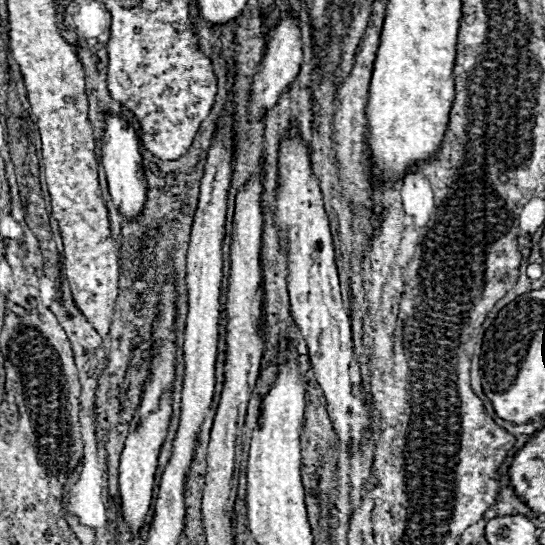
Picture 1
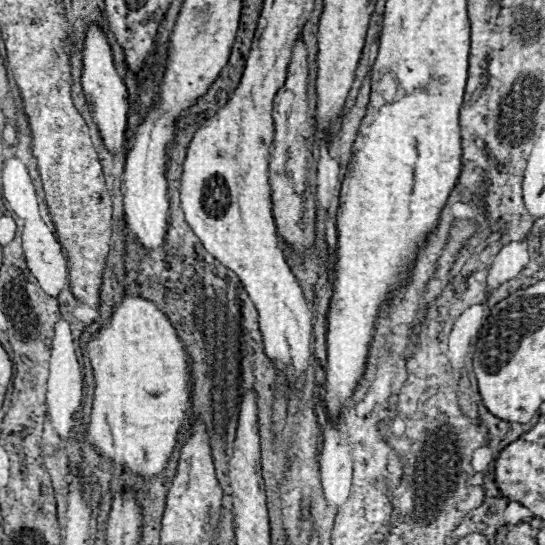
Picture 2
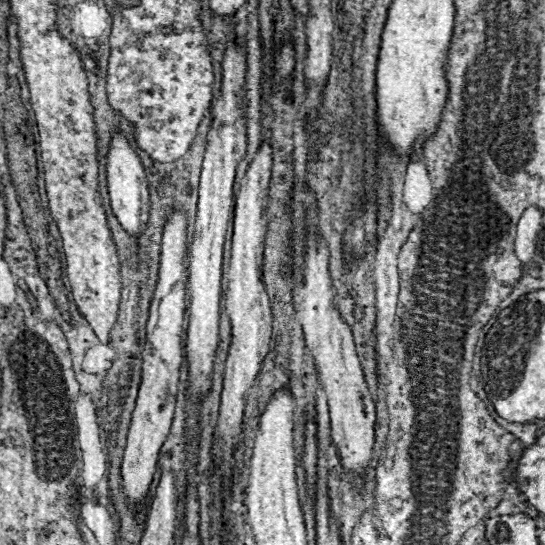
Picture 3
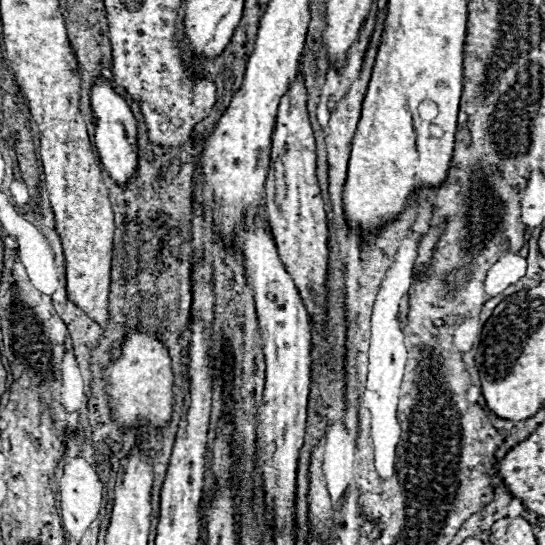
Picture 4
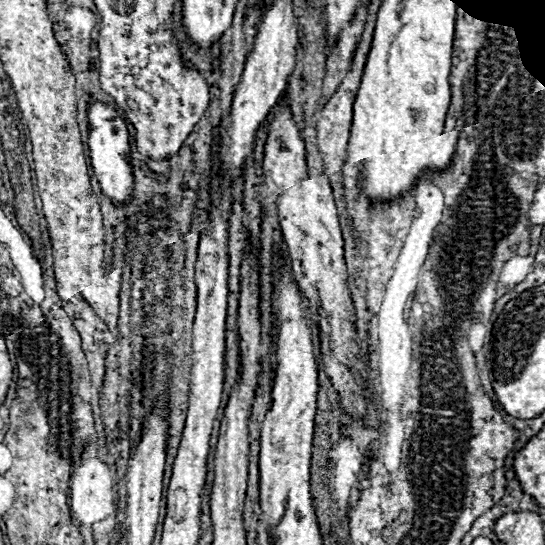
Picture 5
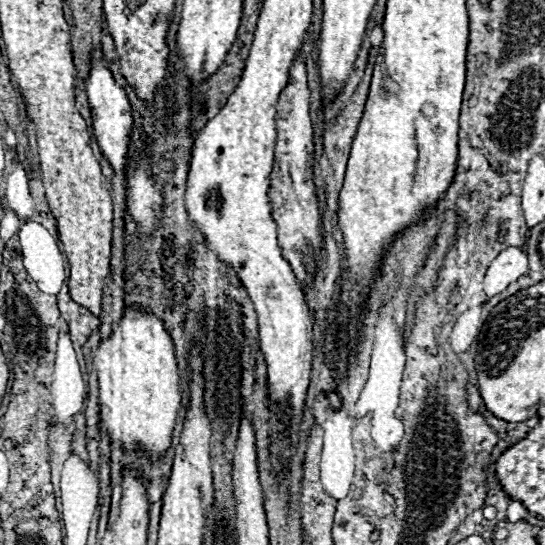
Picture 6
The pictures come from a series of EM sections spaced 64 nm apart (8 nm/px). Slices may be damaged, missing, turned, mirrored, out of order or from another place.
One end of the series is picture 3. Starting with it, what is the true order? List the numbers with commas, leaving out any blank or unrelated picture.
3, 1, 5, 4, 6, 2

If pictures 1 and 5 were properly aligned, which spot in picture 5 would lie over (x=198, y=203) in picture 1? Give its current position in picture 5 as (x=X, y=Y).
(x=189, y=207)

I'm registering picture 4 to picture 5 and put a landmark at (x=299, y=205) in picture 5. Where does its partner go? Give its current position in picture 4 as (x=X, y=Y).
(x=290, y=209)

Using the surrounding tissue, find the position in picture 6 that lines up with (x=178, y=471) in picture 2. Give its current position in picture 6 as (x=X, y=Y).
(x=178, y=471)

